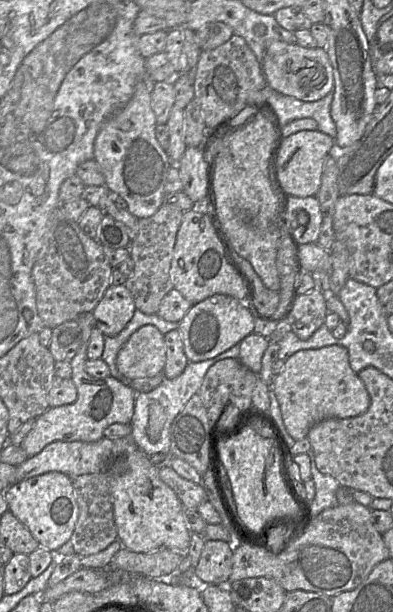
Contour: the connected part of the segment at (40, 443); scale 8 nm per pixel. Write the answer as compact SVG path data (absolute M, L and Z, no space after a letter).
M93 312L80 313L76 321L81 329L81 343L70 362L72 369L70 379L76 386L77 398L71 404L49 407L43 414L35 418L33 428L20 444L28 457L36 455L54 441L94 442L104 436L103 432L107 426L113 423L131 423L136 392L129 385L112 376L97 379L90 376L84 369L85 362L88 360L87 349L90 334L95 327Z

